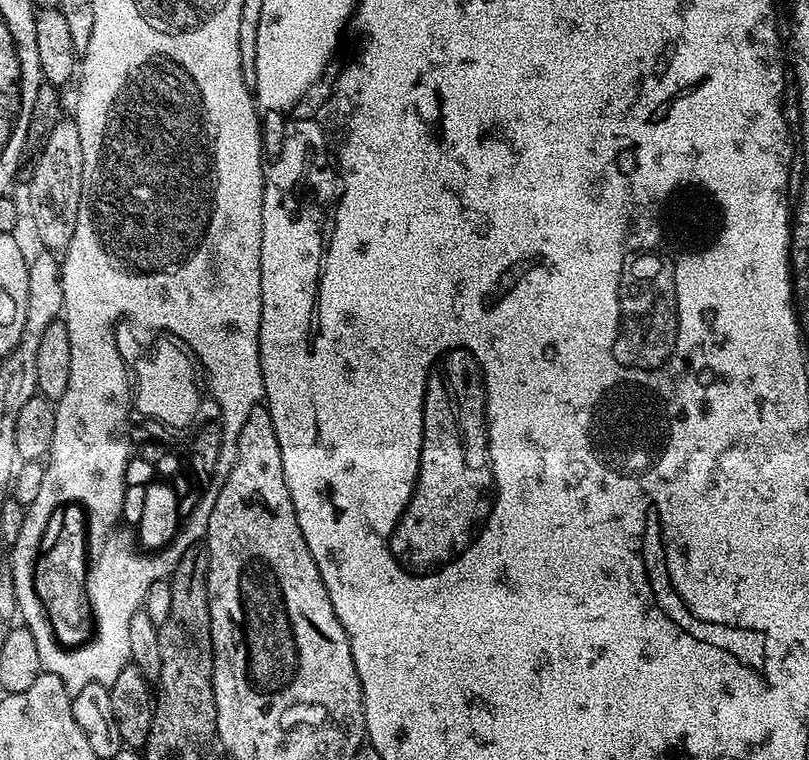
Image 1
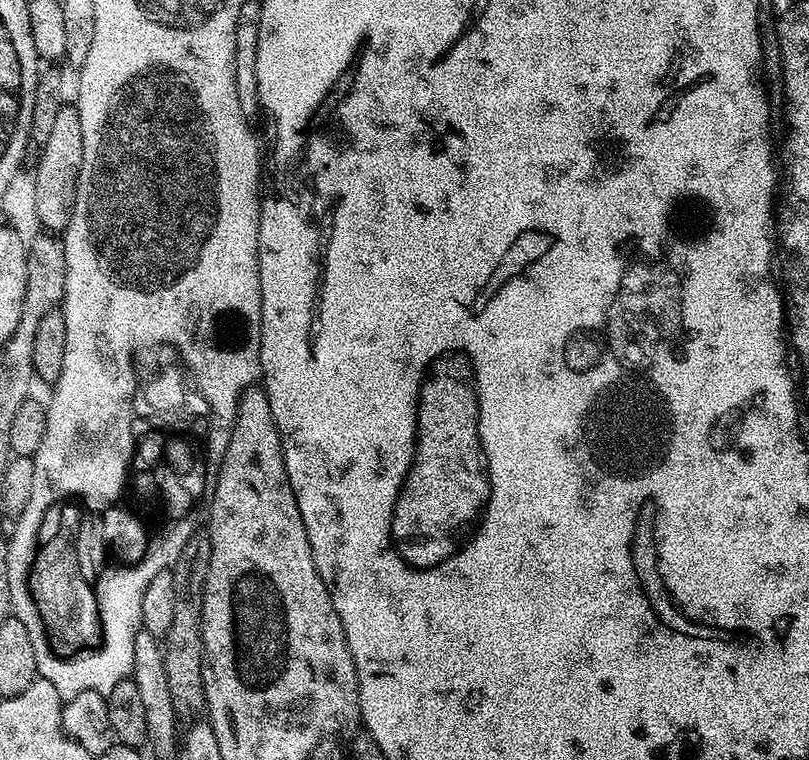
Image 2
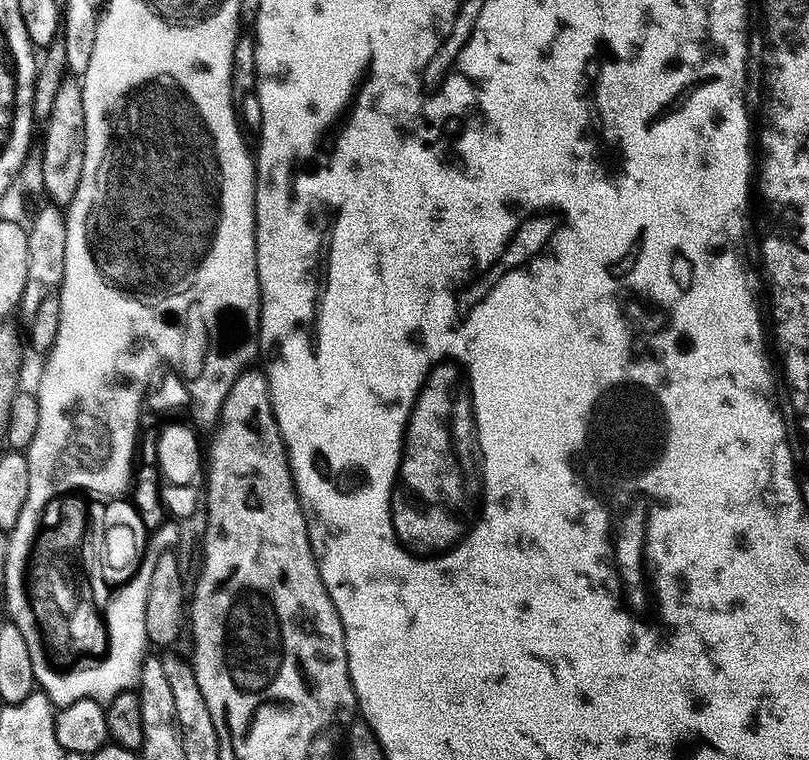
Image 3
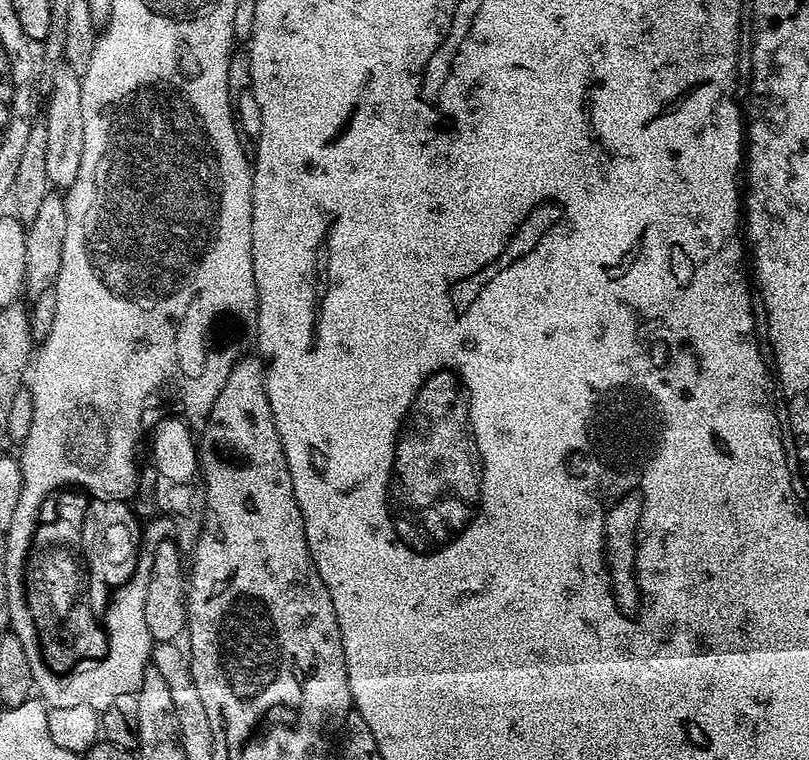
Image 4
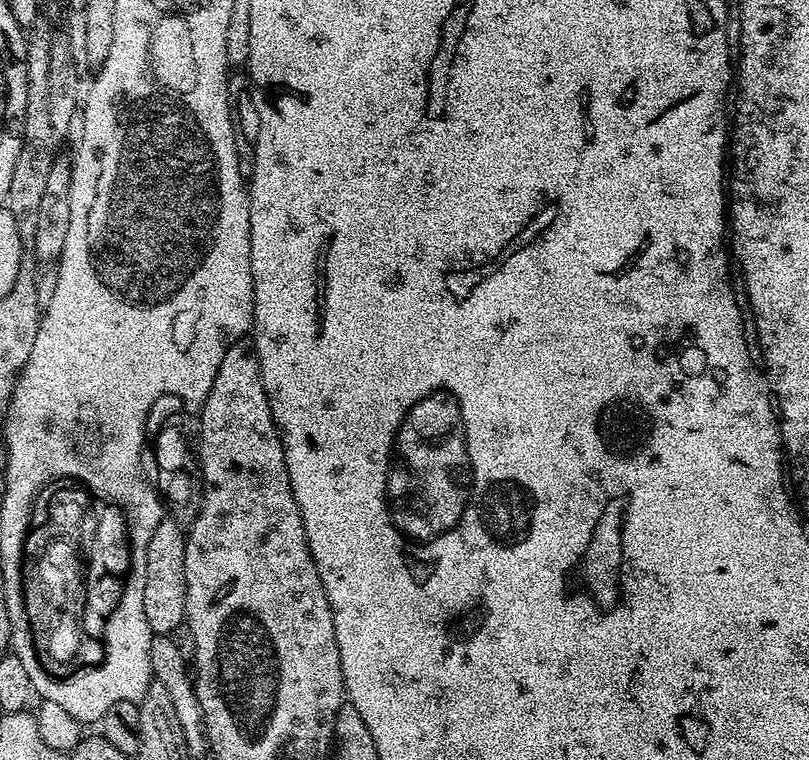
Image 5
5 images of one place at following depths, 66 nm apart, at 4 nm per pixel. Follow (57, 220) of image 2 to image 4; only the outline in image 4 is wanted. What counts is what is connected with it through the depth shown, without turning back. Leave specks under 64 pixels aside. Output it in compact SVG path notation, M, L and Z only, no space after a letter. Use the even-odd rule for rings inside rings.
M65 62L51 76L52 89L48 92L48 109L42 117L47 131L46 174L53 189L67 190L78 178L78 166L82 166L82 142L86 142L86 126L82 126L82 76Z

